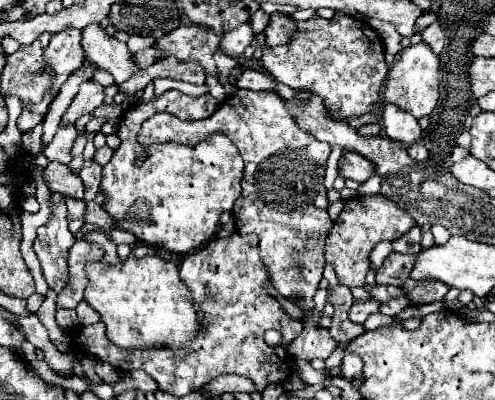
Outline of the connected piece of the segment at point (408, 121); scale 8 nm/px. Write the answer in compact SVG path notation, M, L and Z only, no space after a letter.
M386 103L382 107L382 125L384 125L384 131L390 139L406 143L406 145L416 143L422 135L422 129L420 129L416 117L402 111L394 103Z

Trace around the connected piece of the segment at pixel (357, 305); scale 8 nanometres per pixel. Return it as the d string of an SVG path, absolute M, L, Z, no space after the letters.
M370 299L370 301L366 301L366 303L354 301L354 305L350 307L350 313L348 313L348 315L350 315L350 321L362 325L370 313L378 313L378 307L380 307L380 303L374 301L374 299Z

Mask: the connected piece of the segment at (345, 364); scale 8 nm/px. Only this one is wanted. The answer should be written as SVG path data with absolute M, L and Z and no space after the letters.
M344 355L344 359L342 359L342 375L346 379L352 379L354 375L362 373L362 367L364 367L364 363L362 363L362 359L358 355Z

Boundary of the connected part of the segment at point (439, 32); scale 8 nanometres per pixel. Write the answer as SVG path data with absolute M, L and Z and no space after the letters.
M436 21L428 29L424 29L422 31L422 41L438 55L444 47L444 29L442 29L442 25Z

